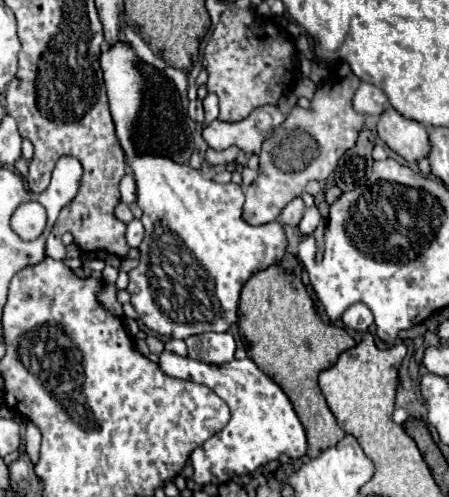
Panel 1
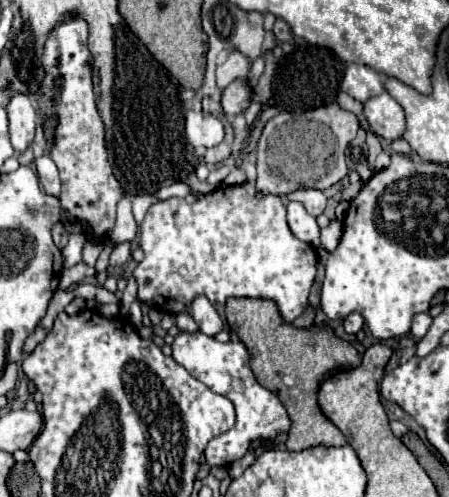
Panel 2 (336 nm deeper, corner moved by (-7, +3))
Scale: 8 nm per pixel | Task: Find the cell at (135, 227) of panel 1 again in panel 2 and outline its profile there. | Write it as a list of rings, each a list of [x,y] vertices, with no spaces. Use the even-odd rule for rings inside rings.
[[[123,242],[119,244],[113,254],[111,254],[111,266],[121,266],[127,262],[127,258],[131,256],[131,242]]]

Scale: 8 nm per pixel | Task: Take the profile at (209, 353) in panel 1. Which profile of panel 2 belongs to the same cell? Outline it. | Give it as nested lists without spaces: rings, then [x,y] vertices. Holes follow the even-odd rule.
[[[197,296],[193,300],[191,316],[197,322],[197,326],[201,328],[201,332],[207,336],[215,336],[223,330],[223,320],[219,318],[215,306],[205,296]]]

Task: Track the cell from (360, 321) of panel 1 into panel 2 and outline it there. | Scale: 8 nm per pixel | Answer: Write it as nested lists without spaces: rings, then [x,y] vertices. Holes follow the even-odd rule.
[[[351,312],[351,314],[343,320],[343,328],[345,328],[345,332],[349,332],[349,334],[357,334],[357,332],[363,328],[363,324],[365,324],[365,320],[363,320],[363,316],[361,316],[359,312]]]

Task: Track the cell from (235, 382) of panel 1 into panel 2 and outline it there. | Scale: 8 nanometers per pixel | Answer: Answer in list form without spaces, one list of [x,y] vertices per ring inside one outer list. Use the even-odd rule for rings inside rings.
[[[179,332],[173,342],[173,358],[177,364],[181,364],[193,378],[209,386],[213,392],[227,396],[237,412],[237,422],[235,426],[225,432],[215,436],[207,448],[205,448],[205,460],[209,466],[229,466],[235,460],[243,458],[249,446],[257,440],[271,442],[275,440],[281,432],[289,432],[291,420],[281,404],[281,400],[267,388],[263,388],[251,368],[249,368],[249,352],[243,346],[243,342],[227,342],[221,344],[211,336],[205,336],[203,332]]]

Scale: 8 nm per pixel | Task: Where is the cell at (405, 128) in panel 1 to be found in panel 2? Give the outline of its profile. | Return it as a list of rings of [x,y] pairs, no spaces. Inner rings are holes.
[[[383,92],[383,94],[367,100],[365,116],[367,116],[373,132],[389,142],[403,138],[403,132],[407,130],[405,112],[403,112],[401,104],[389,92]]]

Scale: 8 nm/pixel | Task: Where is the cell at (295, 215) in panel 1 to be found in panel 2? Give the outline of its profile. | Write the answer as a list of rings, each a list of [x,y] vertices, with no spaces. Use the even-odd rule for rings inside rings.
[[[299,202],[287,204],[287,222],[289,222],[289,228],[295,238],[299,238],[311,246],[319,244],[317,220],[311,214],[307,214],[303,204],[299,204]]]

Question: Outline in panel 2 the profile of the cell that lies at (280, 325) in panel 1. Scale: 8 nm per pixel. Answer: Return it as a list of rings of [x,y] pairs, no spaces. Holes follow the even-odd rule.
[[[231,298],[227,300],[225,316],[237,318],[243,316],[243,322],[235,324],[235,332],[241,338],[241,342],[247,346],[251,354],[251,370],[261,386],[275,392],[283,406],[289,412],[291,418],[291,430],[287,448],[289,450],[307,450],[315,446],[345,446],[347,440],[343,432],[327,420],[327,416],[317,406],[317,390],[323,380],[323,376],[337,366],[345,368],[357,368],[361,364],[359,352],[345,340],[337,338],[333,330],[325,334],[317,326],[311,328],[295,328],[293,324],[283,322],[279,308],[273,300],[263,298]]]

